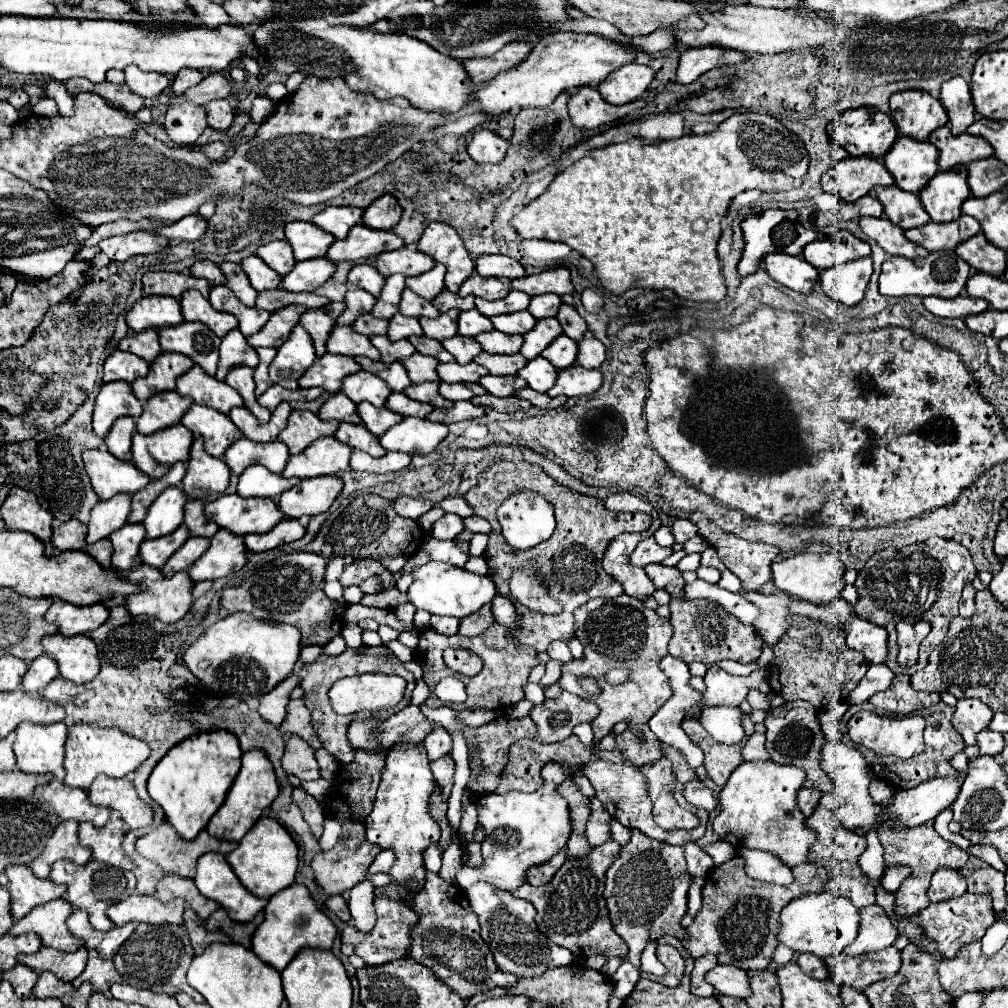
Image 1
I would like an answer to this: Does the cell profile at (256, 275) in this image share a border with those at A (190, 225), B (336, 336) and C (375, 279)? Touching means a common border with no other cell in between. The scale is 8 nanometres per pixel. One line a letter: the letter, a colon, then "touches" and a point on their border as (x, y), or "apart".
A: apart
B: apart
C: apart

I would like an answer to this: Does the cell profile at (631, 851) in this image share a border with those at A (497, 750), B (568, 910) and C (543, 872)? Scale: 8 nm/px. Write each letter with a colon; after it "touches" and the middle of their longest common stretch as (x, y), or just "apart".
A: apart
B: touches (607, 907)
C: apart

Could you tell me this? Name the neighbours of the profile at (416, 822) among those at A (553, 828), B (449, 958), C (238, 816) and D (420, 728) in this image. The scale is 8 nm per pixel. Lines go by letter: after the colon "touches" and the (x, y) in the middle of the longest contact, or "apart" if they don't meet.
A: apart
B: touches (422, 886)
C: apart
D: touches (404, 740)

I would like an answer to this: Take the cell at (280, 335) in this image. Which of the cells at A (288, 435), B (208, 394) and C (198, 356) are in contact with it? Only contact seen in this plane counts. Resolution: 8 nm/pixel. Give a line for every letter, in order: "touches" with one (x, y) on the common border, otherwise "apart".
A: apart
B: apart
C: apart

